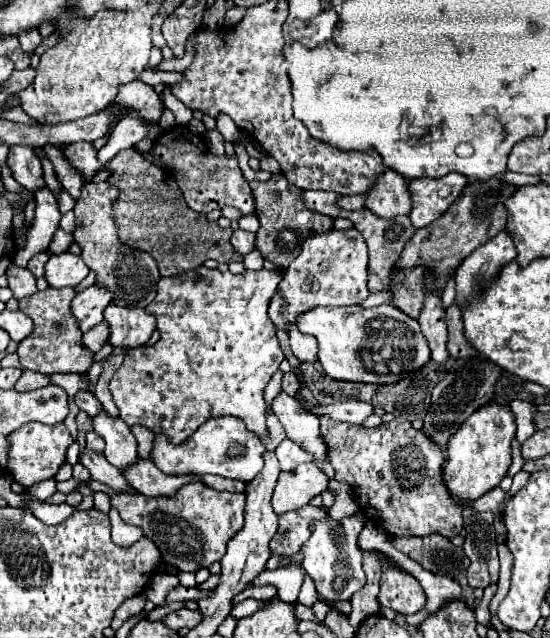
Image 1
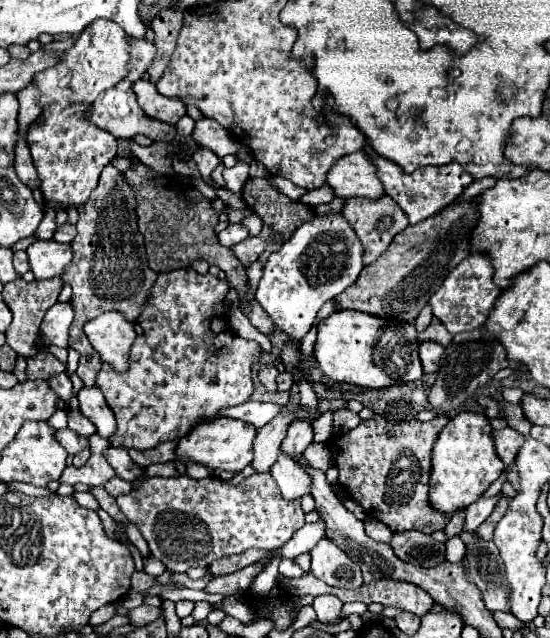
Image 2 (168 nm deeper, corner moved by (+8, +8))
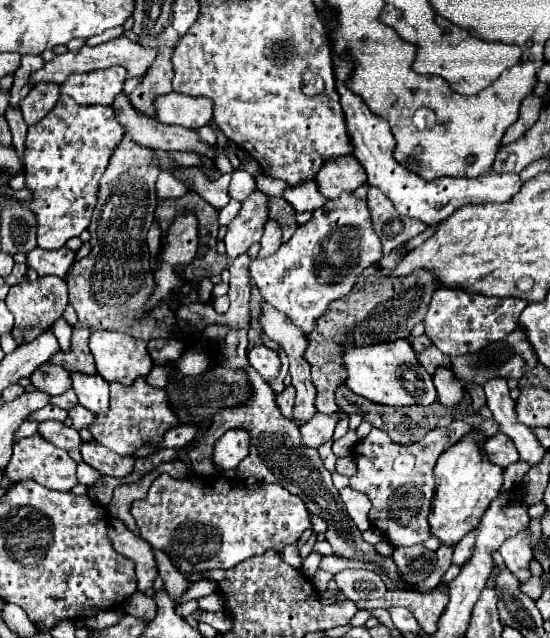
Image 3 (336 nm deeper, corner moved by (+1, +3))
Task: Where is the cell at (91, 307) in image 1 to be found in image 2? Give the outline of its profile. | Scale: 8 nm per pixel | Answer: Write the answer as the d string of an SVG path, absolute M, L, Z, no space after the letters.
M56 302L54 308L46 312L46 318L40 324L38 348L48 348L48 346L68 348L68 328L72 320L74 320L74 308L70 308L70 302L66 304Z

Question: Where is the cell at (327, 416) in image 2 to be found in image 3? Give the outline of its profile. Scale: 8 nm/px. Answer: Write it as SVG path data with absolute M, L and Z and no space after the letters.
M417 269L409 277L393 275L367 275L359 277L353 293L333 301L327 313L317 321L317 329L307 335L309 349L305 353L307 363L311 365L311 381L317 387L315 407L319 413L335 413L339 407L335 403L335 389L345 381L345 367L341 359L339 345L365 345L365 343L383 343L409 337L411 329L425 319L429 301L433 293L441 287L435 273L427 269Z

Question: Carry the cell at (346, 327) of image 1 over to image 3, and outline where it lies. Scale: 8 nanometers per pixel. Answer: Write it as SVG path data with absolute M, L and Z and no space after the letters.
M397 339L389 343L375 345L341 345L343 365L347 369L345 385L373 401L383 405L431 405L437 401L437 391L433 387L431 375L419 363L417 353L413 351L407 339Z

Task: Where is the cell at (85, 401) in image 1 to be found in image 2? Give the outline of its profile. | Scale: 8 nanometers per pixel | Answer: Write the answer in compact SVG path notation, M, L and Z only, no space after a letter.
M68 374L50 376L50 378L48 378L48 384L50 384L50 388L58 394L58 398L62 398L62 400L68 400L68 398L70 398L70 394L72 394L72 382L70 382Z

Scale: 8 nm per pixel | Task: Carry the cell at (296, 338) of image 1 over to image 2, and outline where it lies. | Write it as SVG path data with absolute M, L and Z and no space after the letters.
M330 212L330 214L314 214L312 220L304 222L292 236L290 240L286 240L282 244L282 248L278 252L272 252L268 256L268 260L262 264L262 278L258 282L258 290L256 290L256 300L260 302L260 306L268 312L268 316L274 320L274 324L292 340L302 340L306 336L306 332L310 330L316 312L320 310L320 306L326 300L332 300L334 296L338 296L340 292L344 292L348 286L352 286L360 274L360 270L364 268L362 262L364 256L364 246L358 240L354 228L346 222L346 218L338 212Z

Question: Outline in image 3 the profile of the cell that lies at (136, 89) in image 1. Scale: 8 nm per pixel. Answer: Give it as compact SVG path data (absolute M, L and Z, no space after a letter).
M177 93L155 97L153 109L155 109L155 117L161 123L183 125L189 129L203 127L213 117L213 103L209 99L177 95Z

